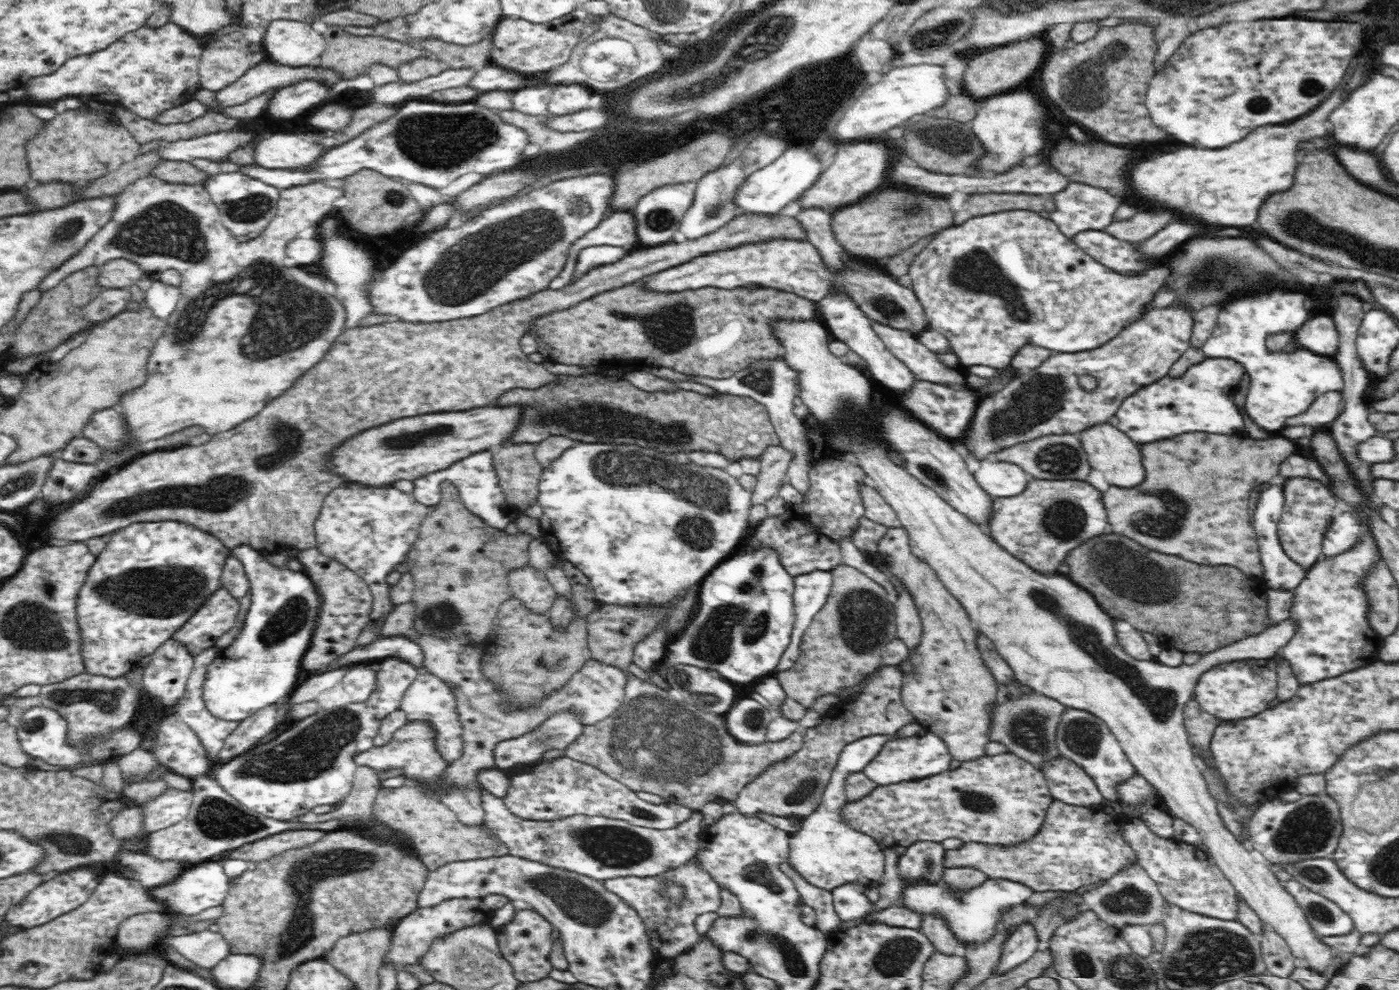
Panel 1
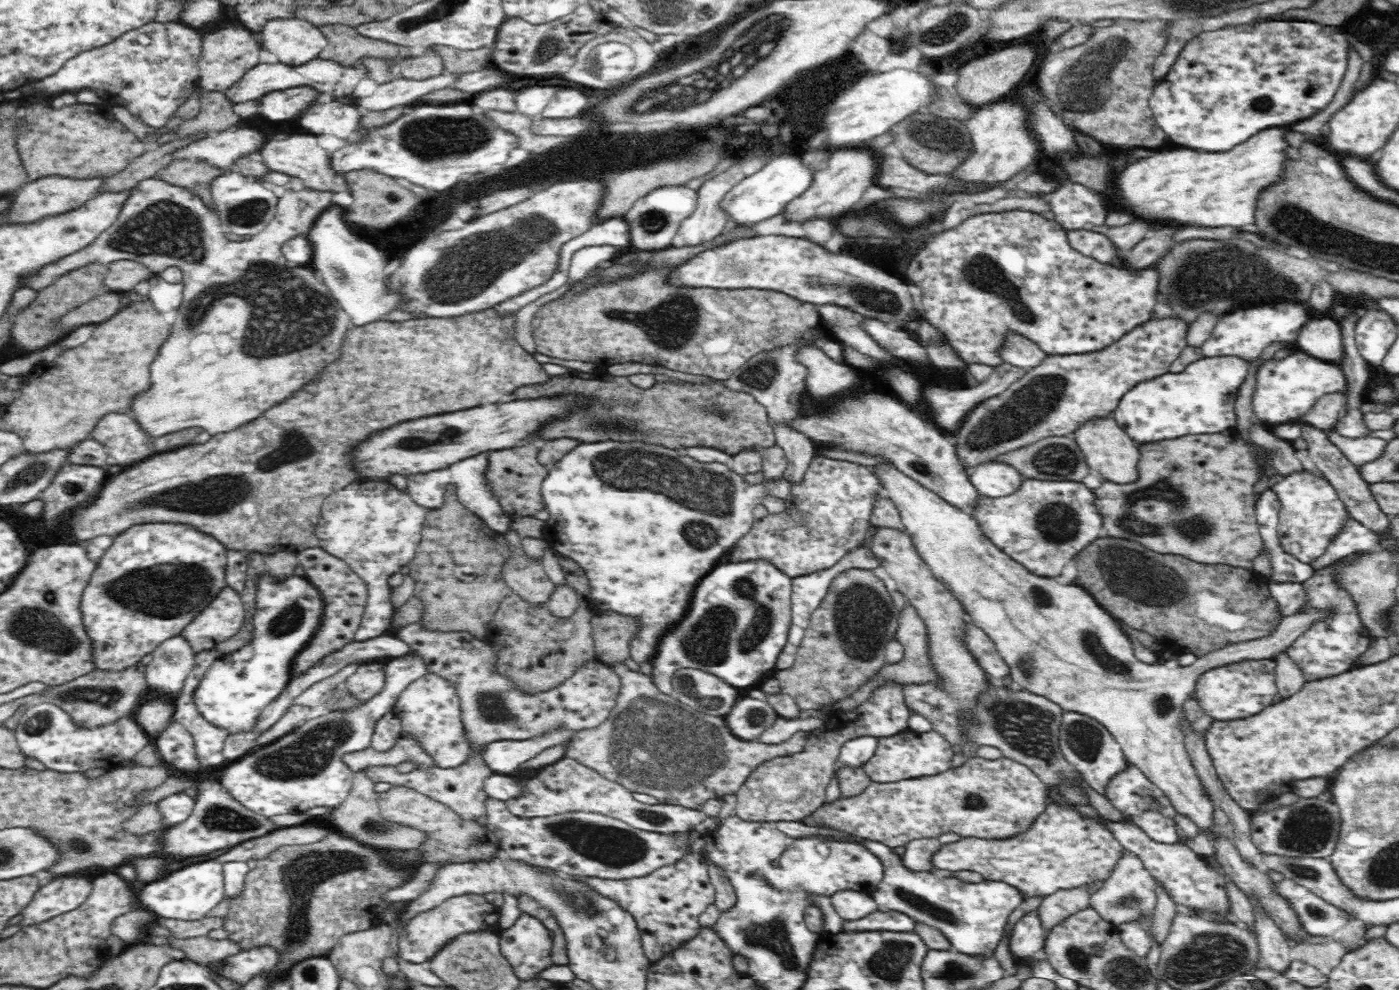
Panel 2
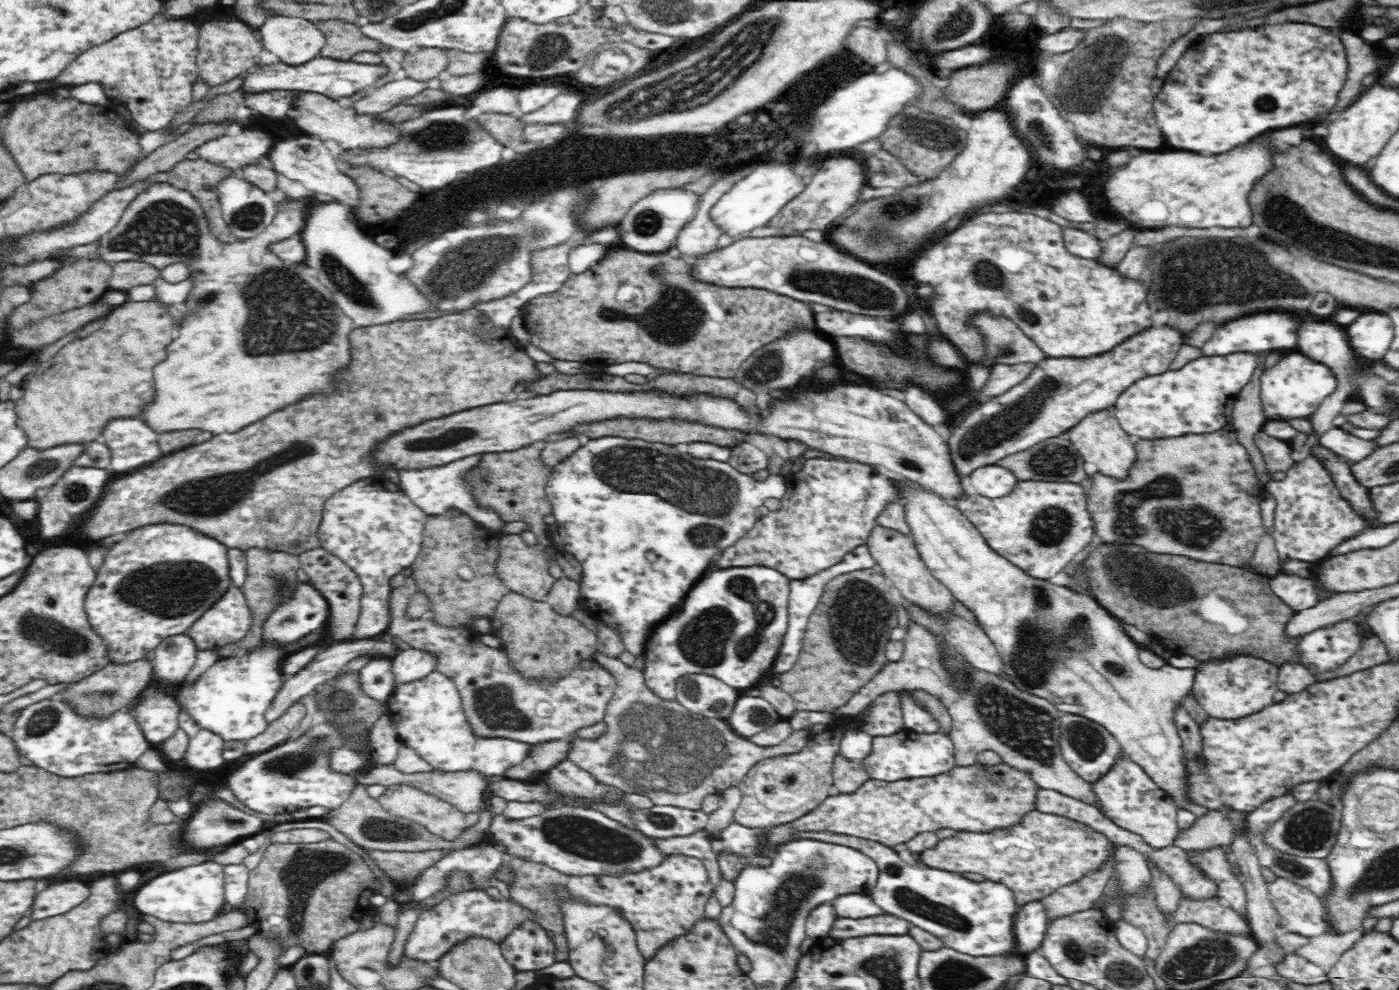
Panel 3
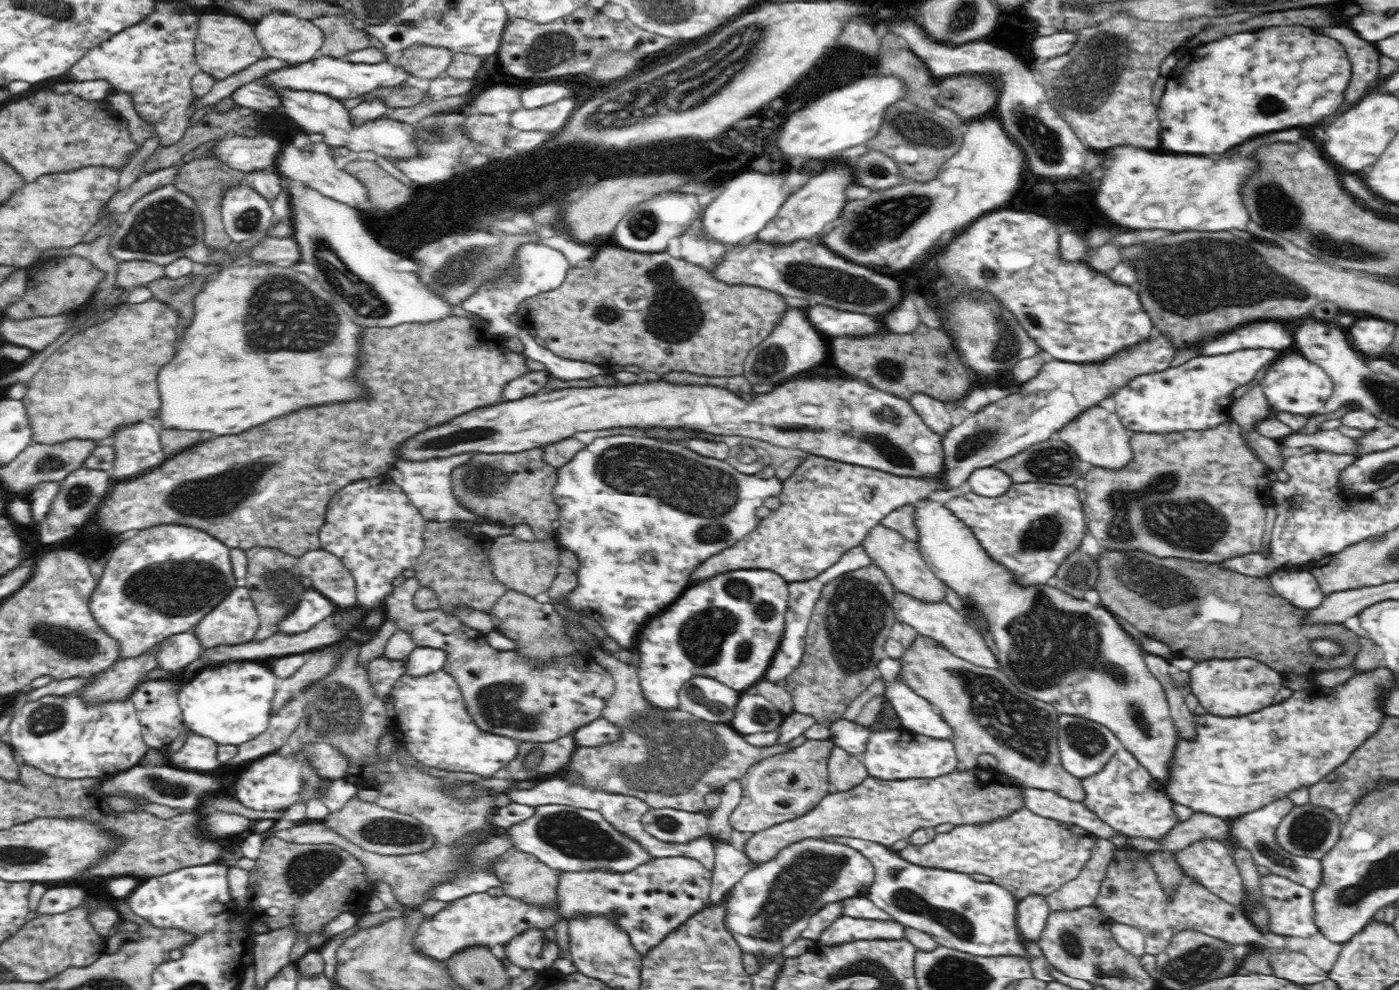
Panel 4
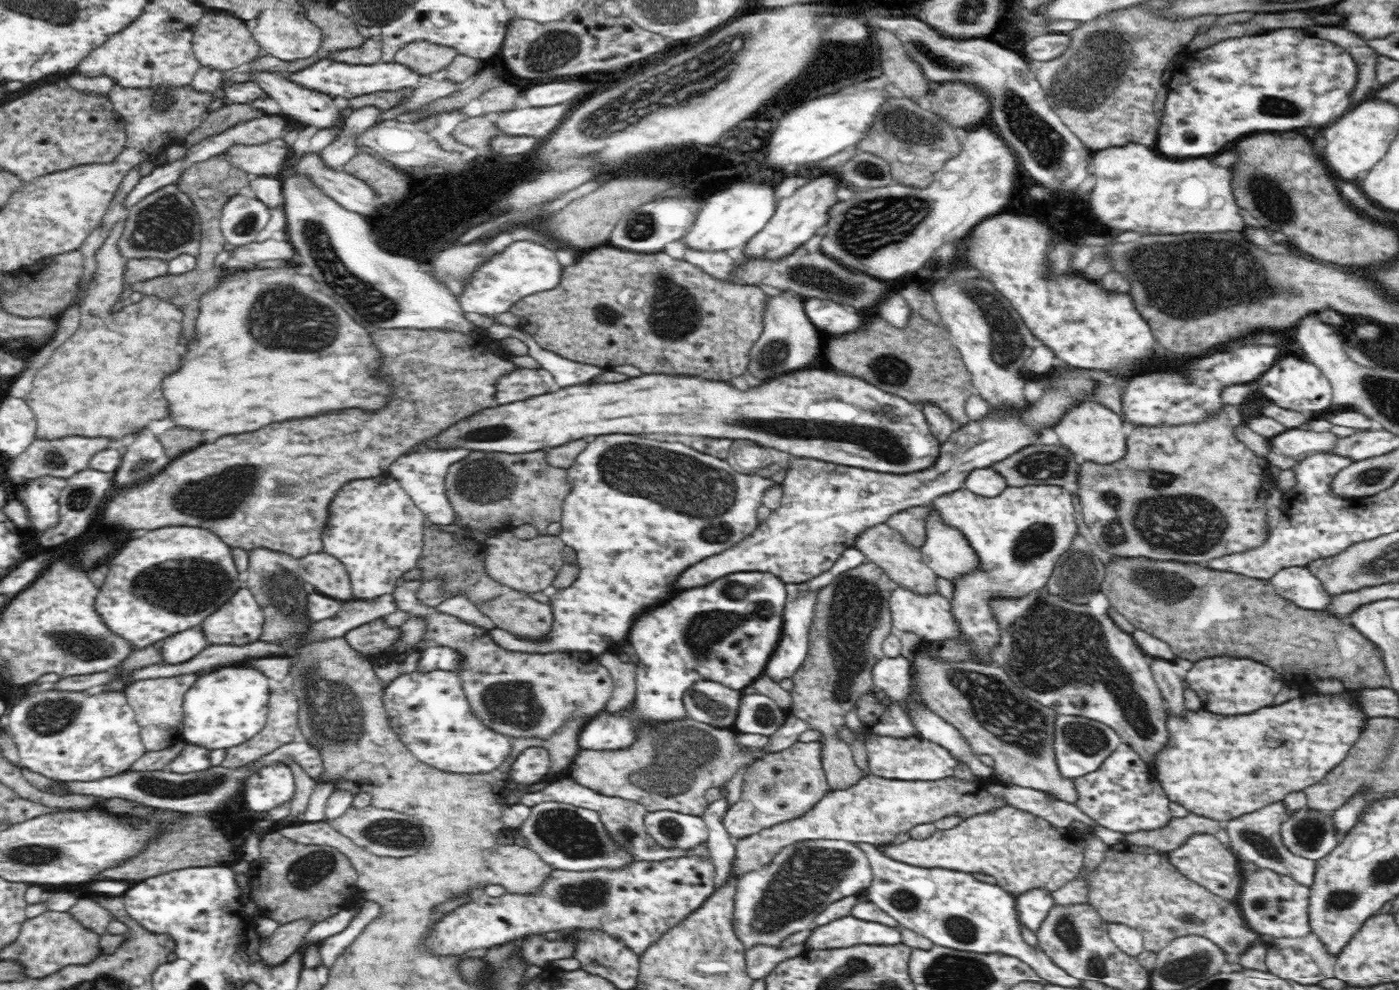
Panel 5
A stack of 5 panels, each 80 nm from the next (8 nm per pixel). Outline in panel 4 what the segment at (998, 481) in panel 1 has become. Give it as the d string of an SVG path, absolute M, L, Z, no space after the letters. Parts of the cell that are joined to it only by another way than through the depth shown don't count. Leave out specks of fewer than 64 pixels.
M994 465L976 469L969 477L972 492L986 498L996 498L1008 492L1012 477Z

